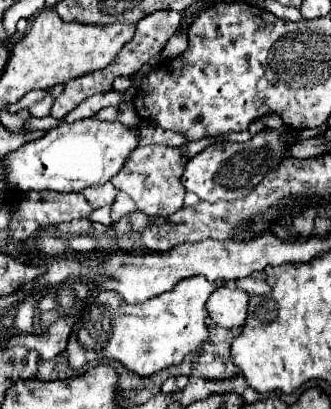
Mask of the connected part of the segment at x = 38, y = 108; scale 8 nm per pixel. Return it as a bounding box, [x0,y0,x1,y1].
[30,95,54,117]

